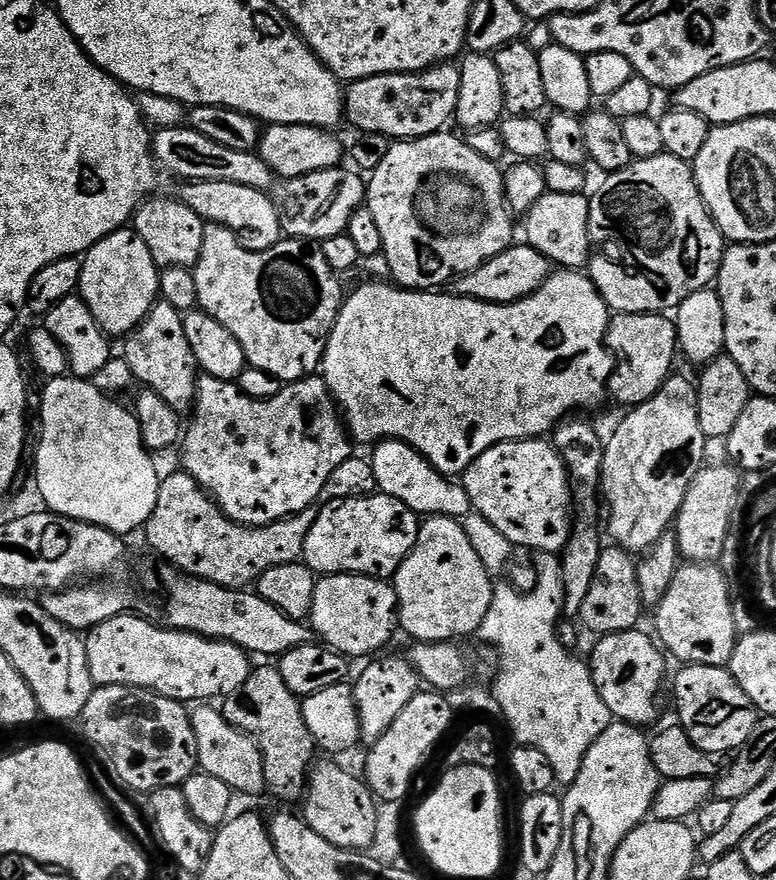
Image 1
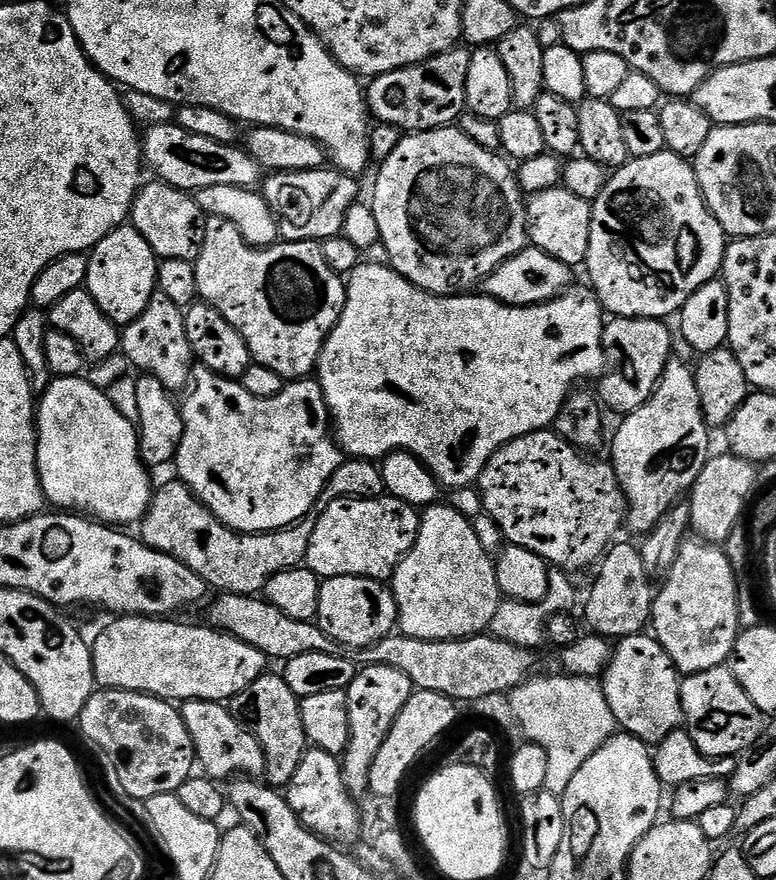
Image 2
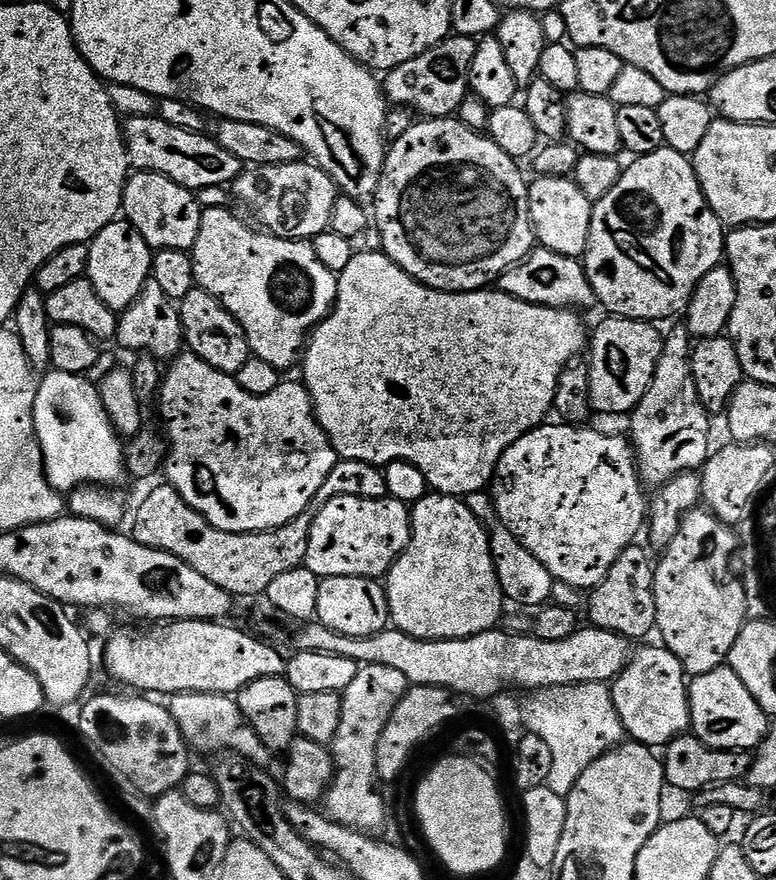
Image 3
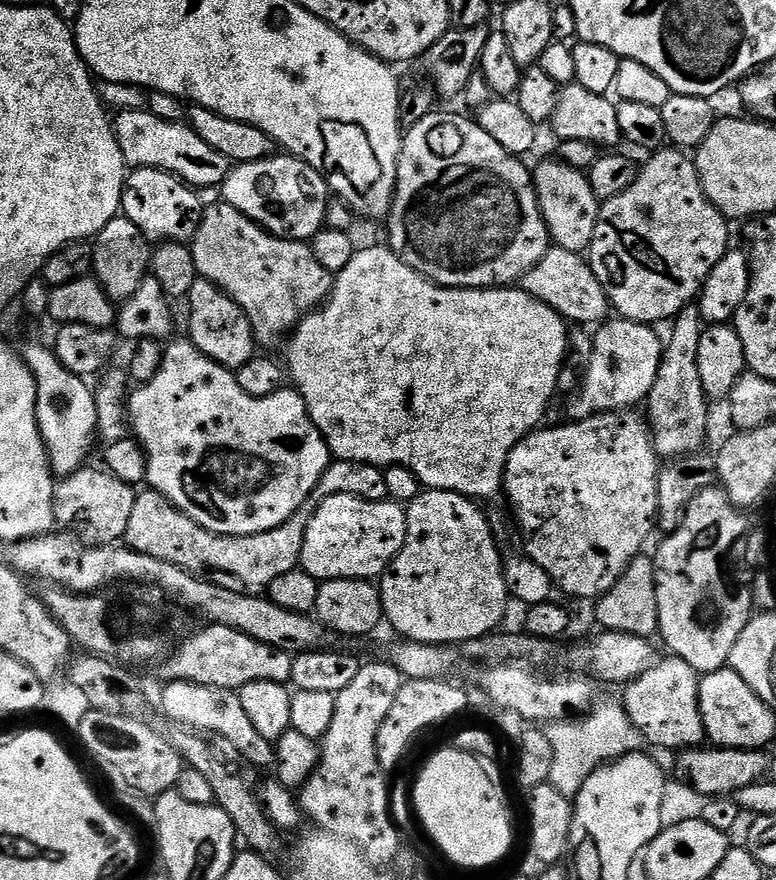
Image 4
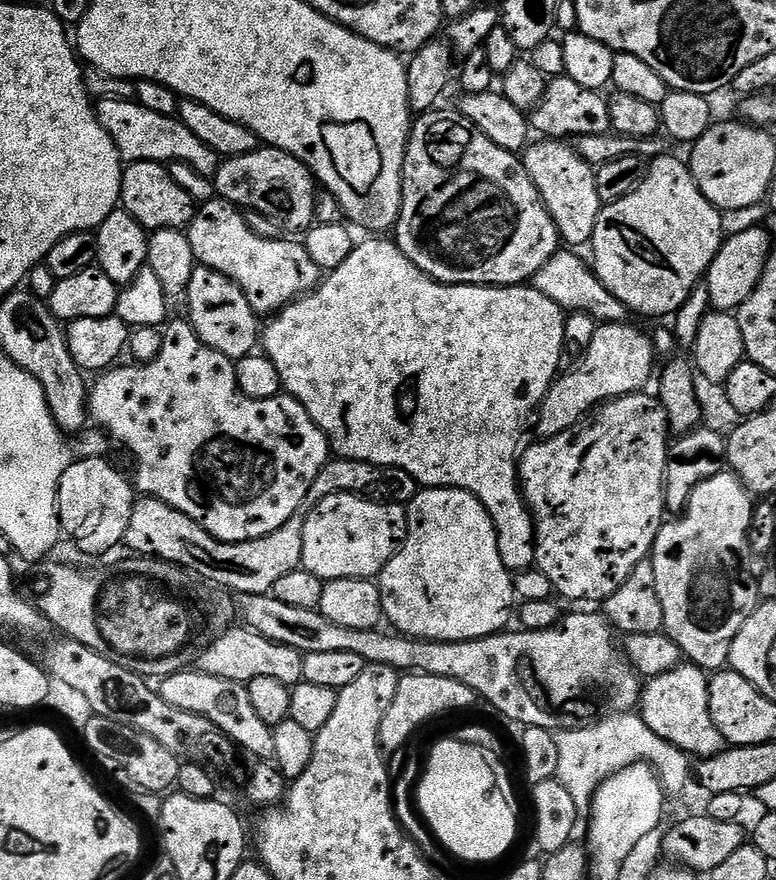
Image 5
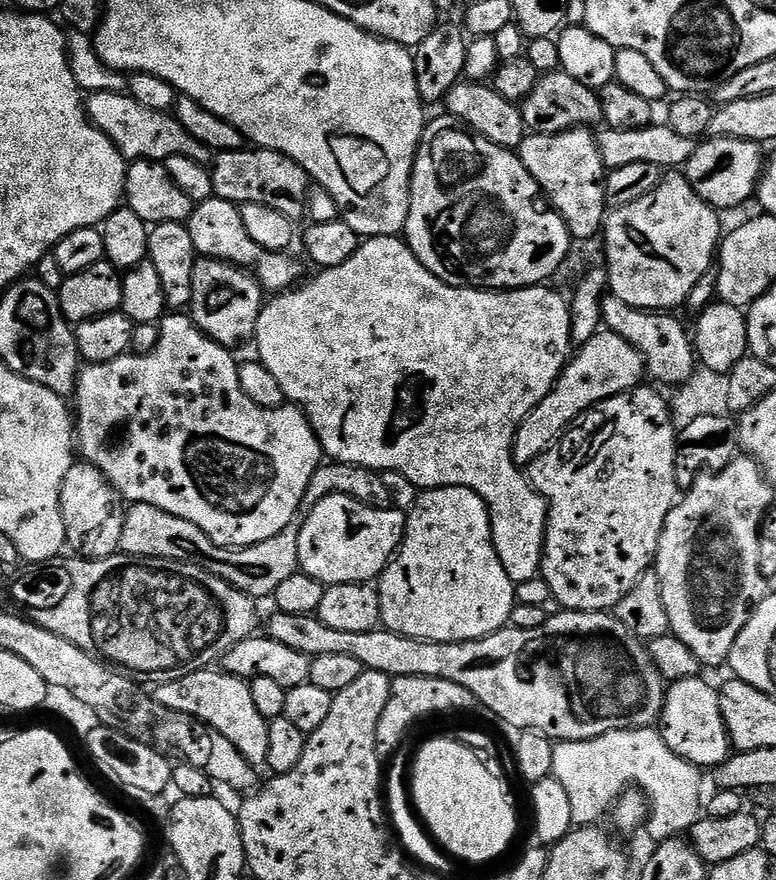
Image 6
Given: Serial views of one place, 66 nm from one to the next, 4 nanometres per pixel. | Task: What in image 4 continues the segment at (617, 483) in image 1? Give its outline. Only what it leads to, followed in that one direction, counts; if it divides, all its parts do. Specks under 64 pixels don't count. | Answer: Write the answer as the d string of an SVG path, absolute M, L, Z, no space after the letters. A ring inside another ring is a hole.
M693 302L671 321L672 333L663 345L658 378L646 401L646 423L652 434L652 445L660 458L696 454L705 447L706 420L710 407L698 378L698 342L702 331L700 305Z

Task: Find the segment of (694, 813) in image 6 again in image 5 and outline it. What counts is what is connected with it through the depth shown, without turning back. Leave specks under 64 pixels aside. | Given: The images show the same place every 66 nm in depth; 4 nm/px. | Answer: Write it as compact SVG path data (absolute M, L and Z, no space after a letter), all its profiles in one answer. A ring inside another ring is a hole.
M635 711L605 716L585 728L572 728L569 732L555 733L558 742L558 770L555 779L566 786L577 813L584 814L592 807L594 794L600 783L626 766L646 764L655 772L665 793L684 792L690 784L690 757L687 752L675 748L670 742L658 738L643 716Z

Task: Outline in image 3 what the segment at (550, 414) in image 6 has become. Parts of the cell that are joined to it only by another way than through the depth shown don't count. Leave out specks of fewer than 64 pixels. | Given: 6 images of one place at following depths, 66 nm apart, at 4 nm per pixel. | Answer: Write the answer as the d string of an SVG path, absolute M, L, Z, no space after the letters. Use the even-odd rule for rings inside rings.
M609 315L590 336L592 364L590 374L590 398L593 413L605 412L608 416L631 414L640 405L658 366L658 358L664 349L662 332L655 323L646 320L627 320Z

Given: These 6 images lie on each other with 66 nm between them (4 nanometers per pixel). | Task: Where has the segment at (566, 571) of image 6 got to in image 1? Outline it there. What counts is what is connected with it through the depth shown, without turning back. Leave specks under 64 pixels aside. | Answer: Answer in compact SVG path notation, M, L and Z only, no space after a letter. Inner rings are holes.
M551 439L507 440L490 446L467 468L462 483L470 494L472 511L482 514L517 549L529 548L532 554L563 553L574 501L568 468Z

